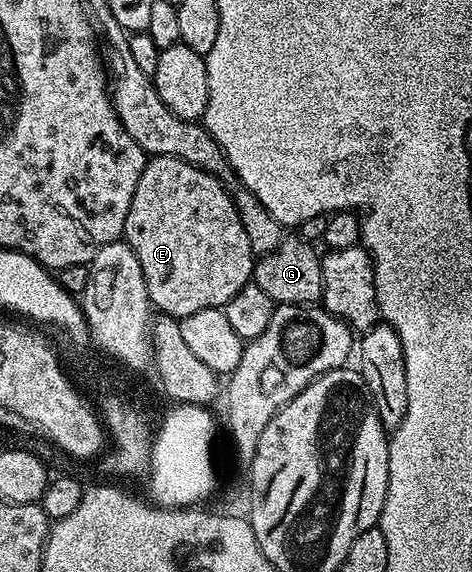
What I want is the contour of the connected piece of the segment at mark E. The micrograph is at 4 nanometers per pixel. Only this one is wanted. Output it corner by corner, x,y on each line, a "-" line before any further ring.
150,156
147,159
140,182
136,182
136,194
132,194
132,206
128,206
128,218
122,231
125,244
136,254
136,262
140,262
151,305
170,317
181,318
209,308
225,309
228,301
245,284
251,283
254,275
256,255
227,185
212,173
179,157

